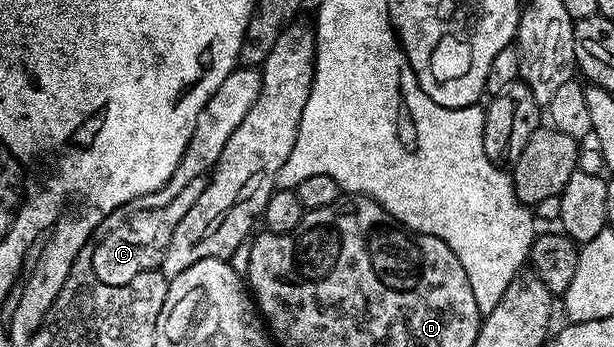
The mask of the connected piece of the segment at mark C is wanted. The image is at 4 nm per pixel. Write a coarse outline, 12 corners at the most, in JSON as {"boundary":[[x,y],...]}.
{"boundary":[[194,178],[174,202],[125,215],[92,244],[106,286],[155,272],[178,222],[206,190]]}

